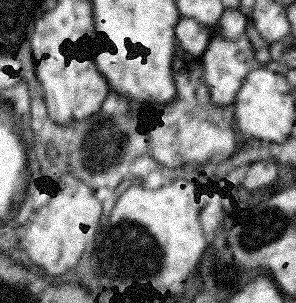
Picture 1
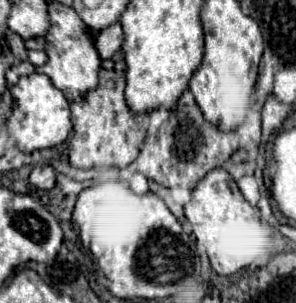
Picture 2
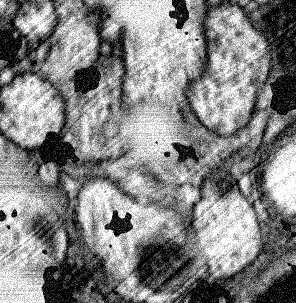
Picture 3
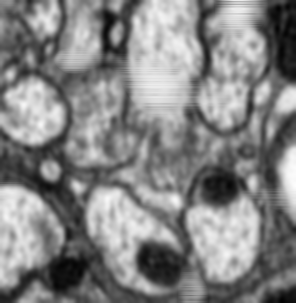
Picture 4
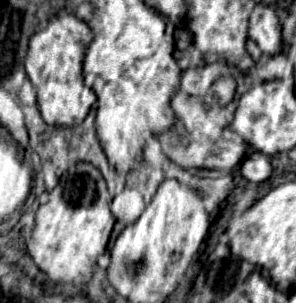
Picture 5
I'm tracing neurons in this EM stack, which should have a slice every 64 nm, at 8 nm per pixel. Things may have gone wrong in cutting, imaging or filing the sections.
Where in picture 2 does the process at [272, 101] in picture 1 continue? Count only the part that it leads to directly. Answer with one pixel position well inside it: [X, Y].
[42, 117]

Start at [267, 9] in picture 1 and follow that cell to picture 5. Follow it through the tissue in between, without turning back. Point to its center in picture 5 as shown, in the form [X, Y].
[262, 22]

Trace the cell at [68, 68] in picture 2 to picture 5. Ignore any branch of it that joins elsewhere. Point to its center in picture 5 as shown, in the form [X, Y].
[216, 10]

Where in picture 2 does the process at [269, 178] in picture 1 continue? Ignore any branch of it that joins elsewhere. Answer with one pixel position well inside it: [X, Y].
[44, 177]

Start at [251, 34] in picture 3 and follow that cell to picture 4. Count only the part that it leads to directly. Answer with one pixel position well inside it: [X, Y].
[223, 99]

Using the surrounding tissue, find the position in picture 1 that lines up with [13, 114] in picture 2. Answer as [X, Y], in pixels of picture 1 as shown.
[295, 105]

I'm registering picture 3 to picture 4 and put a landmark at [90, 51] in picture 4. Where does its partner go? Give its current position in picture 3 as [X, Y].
[86, 45]

